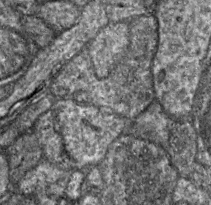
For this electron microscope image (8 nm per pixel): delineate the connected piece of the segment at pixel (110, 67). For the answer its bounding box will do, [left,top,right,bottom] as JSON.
[87,21,129,79]

